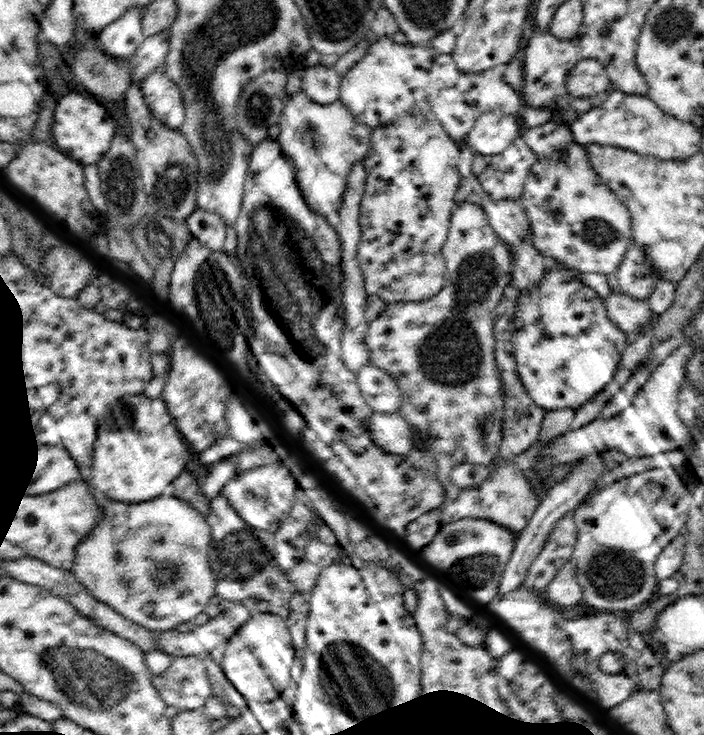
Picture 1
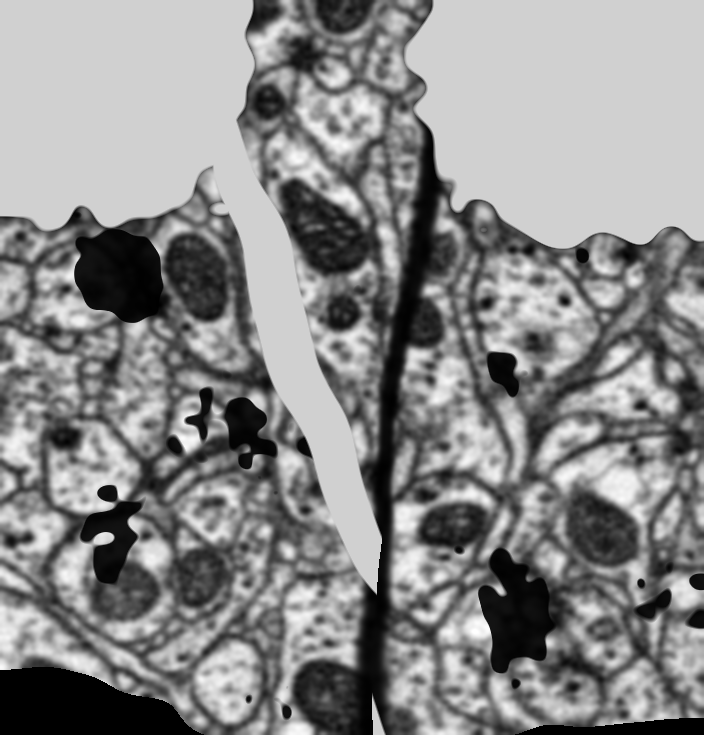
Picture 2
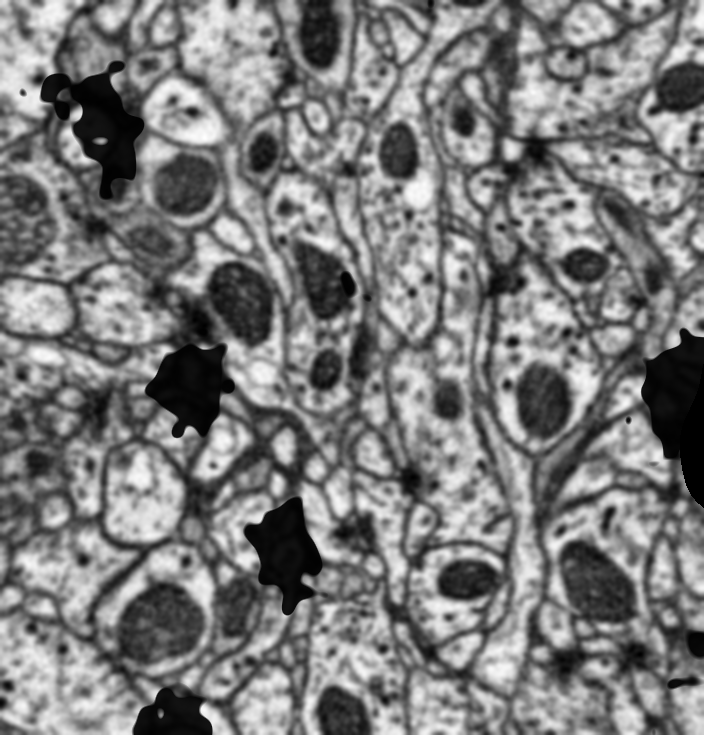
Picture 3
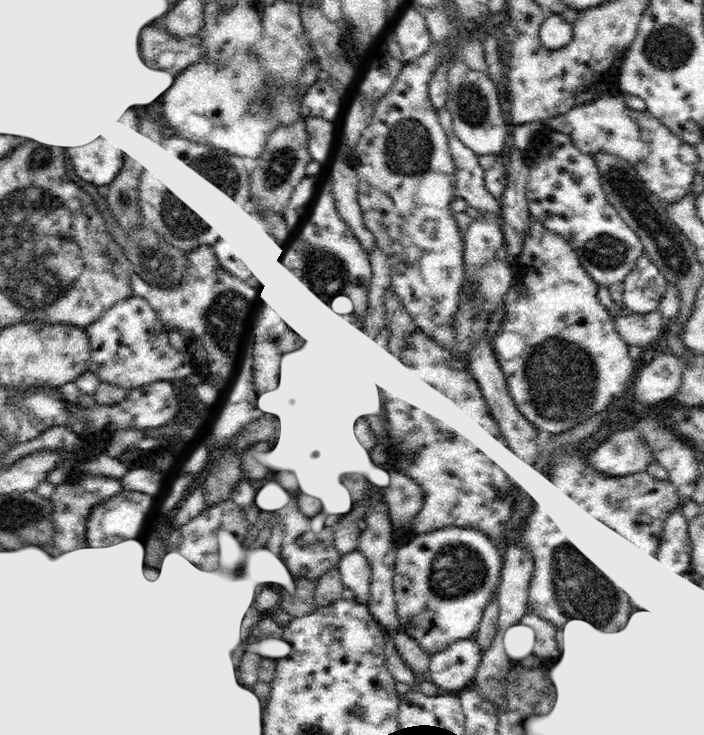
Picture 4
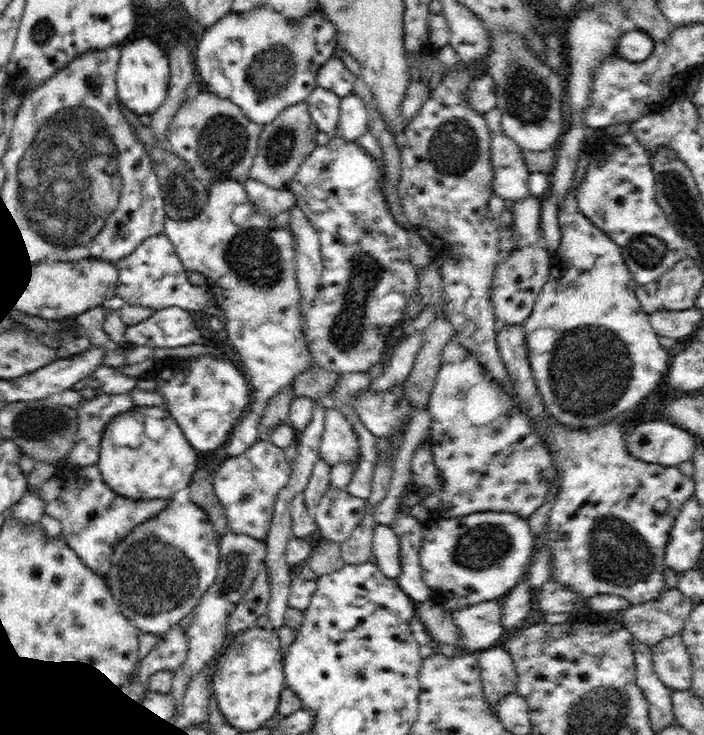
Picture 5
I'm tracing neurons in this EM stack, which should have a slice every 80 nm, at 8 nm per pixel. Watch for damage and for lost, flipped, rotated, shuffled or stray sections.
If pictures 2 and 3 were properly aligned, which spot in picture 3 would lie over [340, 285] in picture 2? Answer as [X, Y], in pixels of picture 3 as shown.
[327, 336]

